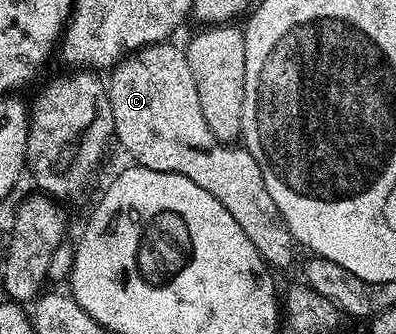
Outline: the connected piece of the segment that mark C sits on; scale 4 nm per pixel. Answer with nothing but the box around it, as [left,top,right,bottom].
[107,40,295,268]

